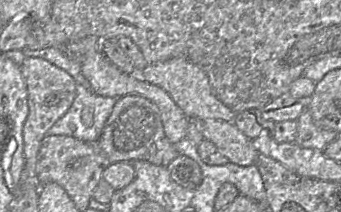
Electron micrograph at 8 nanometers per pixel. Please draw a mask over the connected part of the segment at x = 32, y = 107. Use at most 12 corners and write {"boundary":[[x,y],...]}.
{"boundary":[[38,57],[20,65],[28,92],[24,176],[37,181],[46,132],[71,107],[76,81]]}

